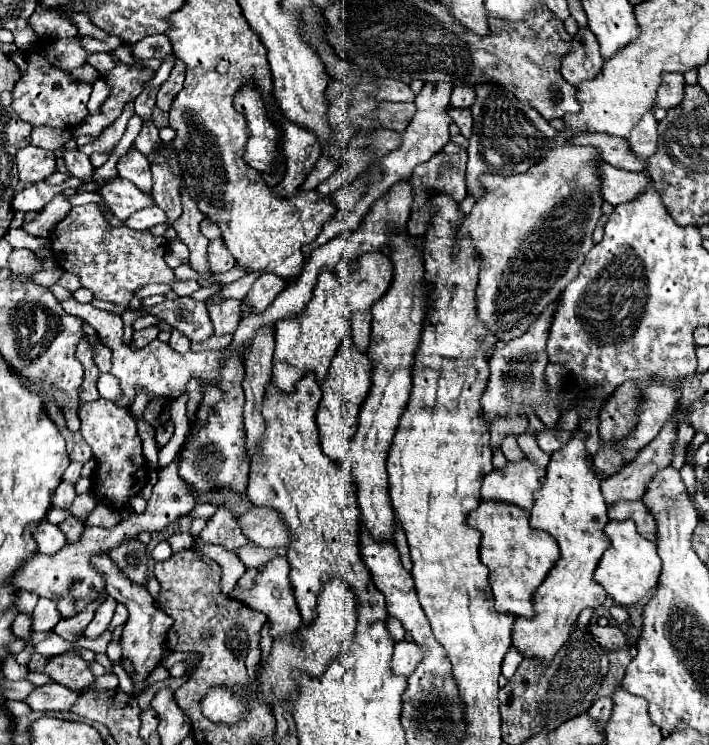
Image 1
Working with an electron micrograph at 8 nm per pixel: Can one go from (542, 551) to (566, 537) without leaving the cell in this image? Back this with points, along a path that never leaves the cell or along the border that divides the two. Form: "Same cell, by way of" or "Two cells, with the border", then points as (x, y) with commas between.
Two cells, with the border (534, 605), (535, 591), (542, 585), (552, 566), (555, 566), (559, 560), (560, 547), (556, 540), (547, 532), (536, 530), (530, 526), (529, 511)

